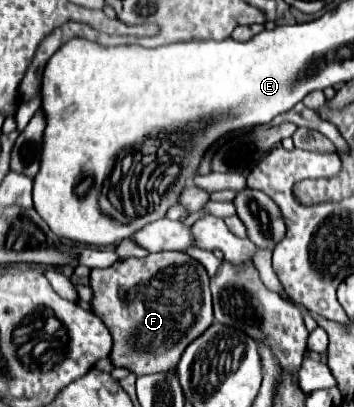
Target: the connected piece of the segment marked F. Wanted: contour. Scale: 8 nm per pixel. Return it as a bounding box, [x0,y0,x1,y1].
[91,252,213,376]

